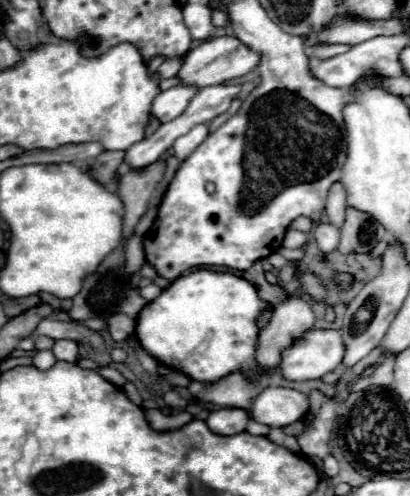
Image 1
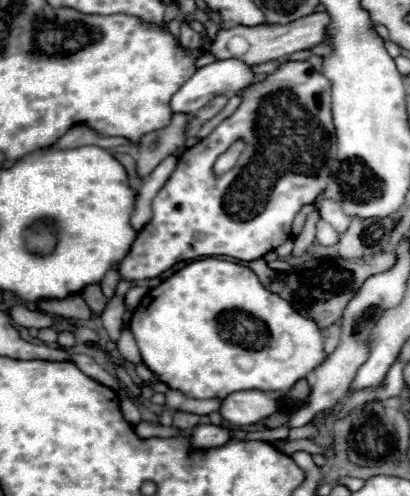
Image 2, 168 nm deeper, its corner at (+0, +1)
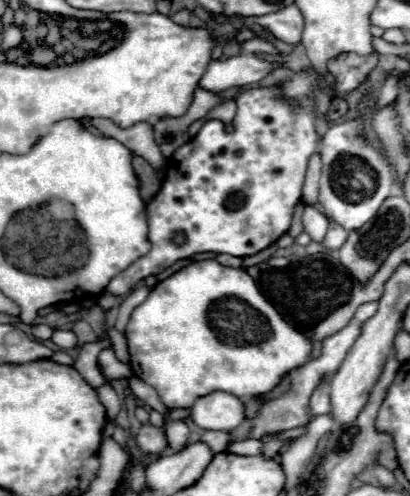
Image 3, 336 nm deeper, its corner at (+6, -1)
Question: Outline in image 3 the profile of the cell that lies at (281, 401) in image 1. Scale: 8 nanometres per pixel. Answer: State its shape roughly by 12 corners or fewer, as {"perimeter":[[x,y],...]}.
{"perimeter":[[228,392],[194,402],[188,418],[204,430],[232,430],[244,406]]}

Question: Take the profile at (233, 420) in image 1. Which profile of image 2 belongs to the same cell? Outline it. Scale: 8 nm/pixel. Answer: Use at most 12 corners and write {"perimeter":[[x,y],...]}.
{"perimeter":[[200,424],[192,432],[194,448],[216,448],[230,440],[228,426]]}

